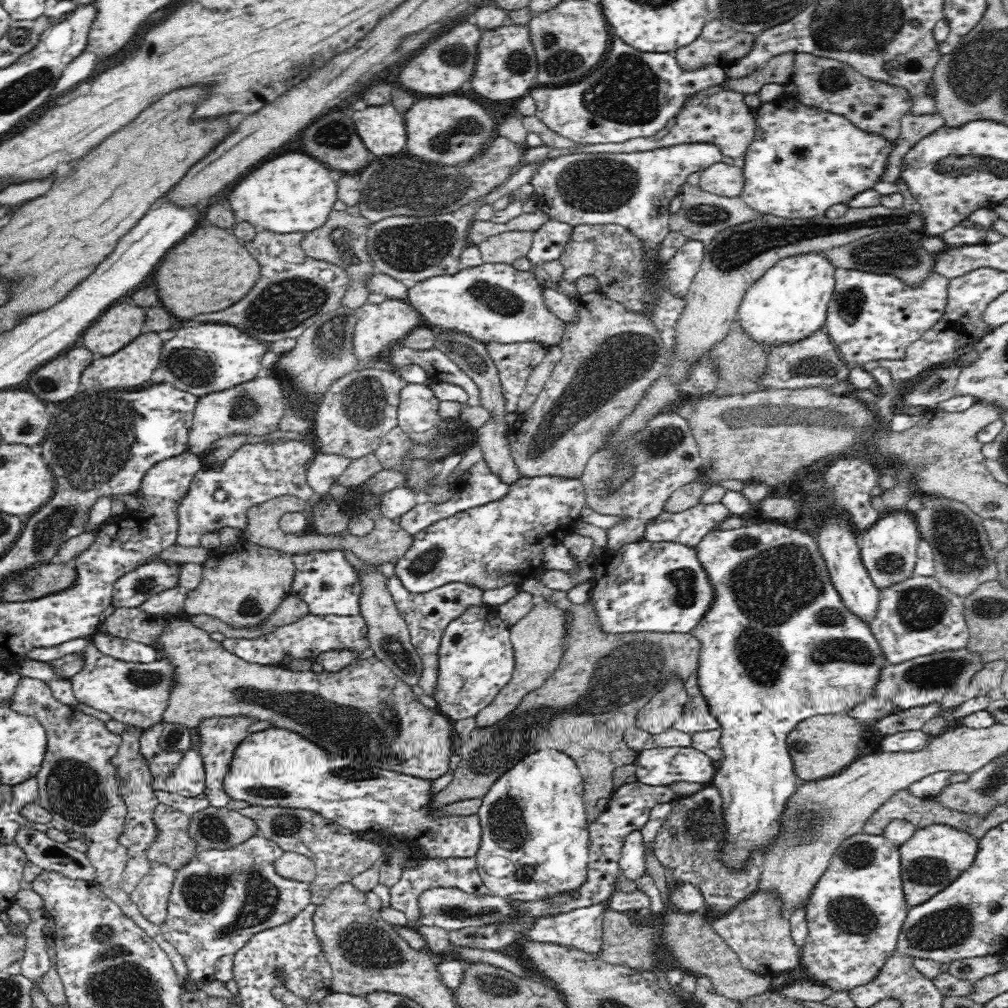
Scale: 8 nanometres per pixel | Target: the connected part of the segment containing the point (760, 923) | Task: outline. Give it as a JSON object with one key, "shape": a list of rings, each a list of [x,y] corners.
{"shape":[[[755,892],[740,902],[736,908],[732,908],[730,912],[721,917],[710,919],[710,924],[725,941],[725,944],[728,944],[736,952],[736,956],[740,957],[742,967],[760,973],[762,976],[774,977],[800,966],[801,947],[798,947],[792,939],[790,921],[786,917],[788,914],[784,914],[782,911],[783,904],[779,900],[779,894],[776,892],[774,894],[773,892]]]}

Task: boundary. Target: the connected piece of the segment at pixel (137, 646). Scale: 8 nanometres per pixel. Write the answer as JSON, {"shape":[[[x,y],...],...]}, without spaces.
{"shape":[[[97,629],[91,639],[100,652],[125,662],[152,663],[159,658],[156,648],[112,635],[108,631],[100,633]]]}

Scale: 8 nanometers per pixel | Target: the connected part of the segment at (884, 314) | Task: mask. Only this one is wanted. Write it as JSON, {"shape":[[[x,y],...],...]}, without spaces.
{"shape":[[[835,268],[835,291],[828,304],[823,330],[850,366],[880,359],[900,360],[905,350],[944,314],[950,279],[930,272],[920,286],[908,286],[891,274]]]}

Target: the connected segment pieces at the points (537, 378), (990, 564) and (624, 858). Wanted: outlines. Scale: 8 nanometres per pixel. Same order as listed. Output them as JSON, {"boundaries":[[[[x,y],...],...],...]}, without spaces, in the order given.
{"boundaries":[[[[556,345],[549,347],[544,358],[537,364],[528,377],[526,387],[523,390],[523,395],[519,399],[519,407],[515,414],[520,416],[524,412],[528,412],[532,408],[532,404],[536,401],[538,394],[542,392],[546,381],[549,379],[553,368],[560,362],[562,349]]],[[[943,496],[920,497],[923,508],[914,513],[921,539],[926,540],[935,555],[936,580],[952,591],[952,594],[965,598],[970,596],[980,584],[998,578],[996,550],[992,548],[982,519],[970,507]]],[[[635,830],[627,834],[624,837],[620,860],[618,860],[621,874],[624,874],[626,879],[636,882],[646,873],[645,857],[646,849],[644,849],[641,831]]]]}

